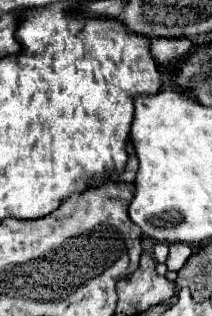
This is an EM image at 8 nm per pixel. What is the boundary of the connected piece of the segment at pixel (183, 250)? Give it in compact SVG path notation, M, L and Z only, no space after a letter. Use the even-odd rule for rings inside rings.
M170 244L170 254L166 260L168 270L180 270L190 258L190 254L192 254L192 248L188 244Z

